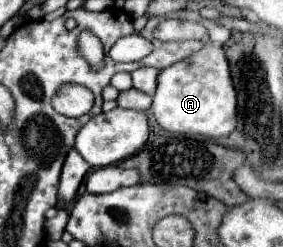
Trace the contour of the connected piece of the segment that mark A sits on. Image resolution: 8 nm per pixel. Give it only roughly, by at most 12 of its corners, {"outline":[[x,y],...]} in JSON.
{"outline":[[206,42],[160,70],[152,114],[166,132],[228,136],[236,92]]}

